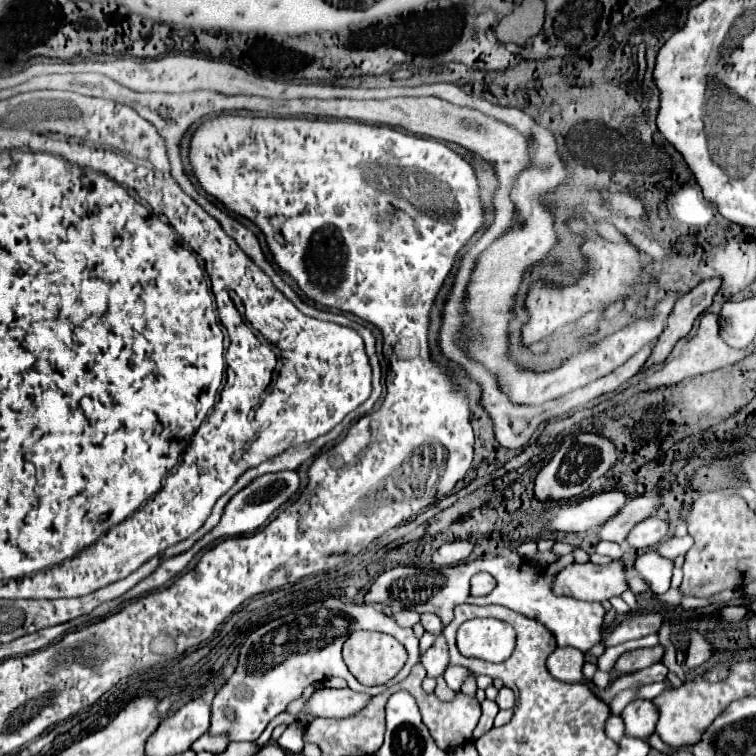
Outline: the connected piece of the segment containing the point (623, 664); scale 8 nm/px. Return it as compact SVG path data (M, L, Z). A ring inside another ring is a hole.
M663 646L631 650L631 652L625 652L623 656L619 656L619 660L615 662L613 670L619 672L619 674L637 672L637 670L641 670L641 668L647 668L647 666L655 664L657 660L661 660L661 656L663 656Z

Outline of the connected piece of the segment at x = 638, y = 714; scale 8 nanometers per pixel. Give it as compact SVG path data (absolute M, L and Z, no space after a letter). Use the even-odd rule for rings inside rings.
M637 698L625 706L621 712L625 720L625 736L633 738L649 738L655 732L657 712L649 700Z

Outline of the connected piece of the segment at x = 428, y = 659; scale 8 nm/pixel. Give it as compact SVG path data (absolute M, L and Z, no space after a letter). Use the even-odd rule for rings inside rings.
M439 636L426 652L423 654L421 664L427 670L427 676L437 678L439 674L445 672L447 664L449 664L448 645L444 637Z

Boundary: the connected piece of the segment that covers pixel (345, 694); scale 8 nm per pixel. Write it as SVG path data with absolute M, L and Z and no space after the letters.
M317 688L313 696L305 702L305 708L301 714L313 716L313 718L343 718L359 712L371 696L357 694L351 688L335 690L335 688Z

